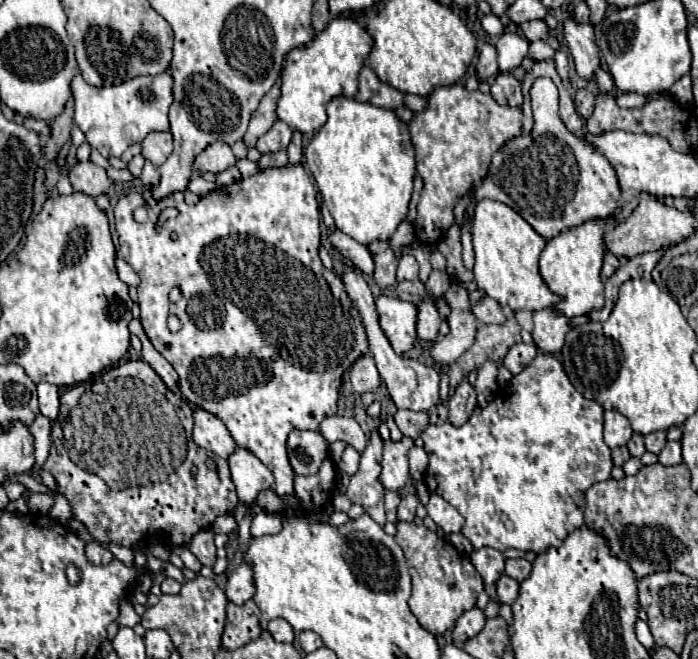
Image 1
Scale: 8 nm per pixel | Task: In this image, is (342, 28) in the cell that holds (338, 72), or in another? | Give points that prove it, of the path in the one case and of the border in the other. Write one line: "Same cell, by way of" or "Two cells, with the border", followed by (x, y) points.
Same cell, by way of (346, 63), (348, 48)

